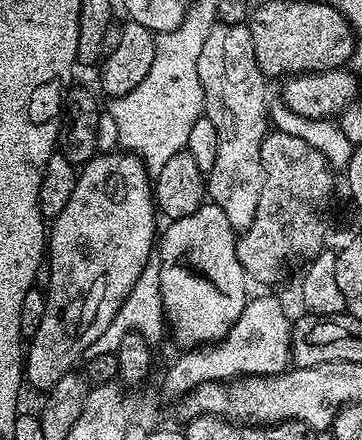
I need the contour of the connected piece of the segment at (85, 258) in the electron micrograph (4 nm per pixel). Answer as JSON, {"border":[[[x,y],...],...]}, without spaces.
{"border":[[[101,152],[80,167],[71,200],[67,200],[67,208],[52,219],[47,234],[50,280],[48,289],[44,291],[43,320],[39,320],[39,328],[33,333],[23,358],[23,374],[28,385],[30,382],[42,392],[52,390],[53,385],[70,373],[76,367],[73,365],[77,361],[80,363],[92,345],[107,332],[125,298],[133,292],[140,273],[150,265],[149,253],[152,250],[154,253],[155,239],[159,234],[157,218],[159,214],[155,209],[151,178],[140,158],[122,156],[117,152]]]}

